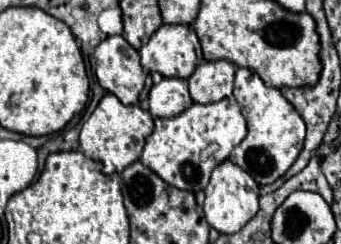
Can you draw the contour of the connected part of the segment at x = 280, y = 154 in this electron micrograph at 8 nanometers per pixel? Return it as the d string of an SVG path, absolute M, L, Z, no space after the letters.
M237 68L233 96L241 106L241 114L247 120L247 136L237 144L229 156L239 168L249 172L257 184L273 184L283 176L303 150L306 125L291 102L273 86L267 86L257 72L249 68Z

